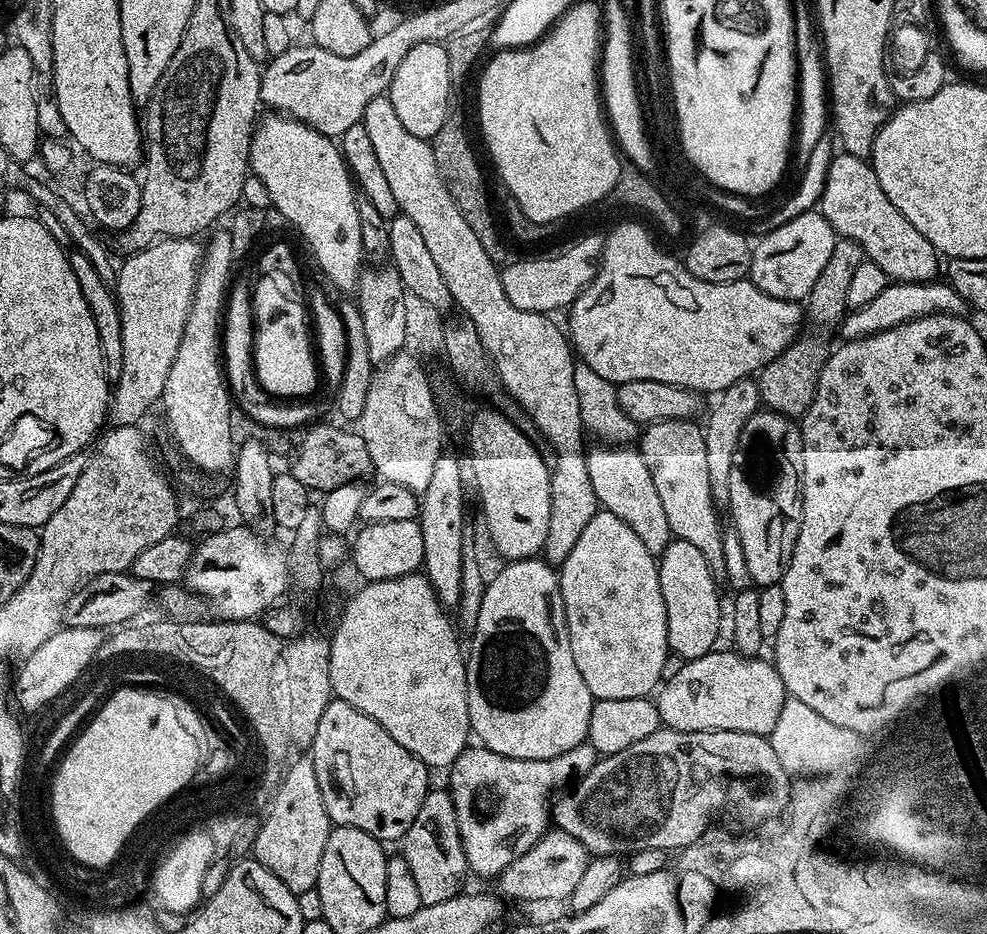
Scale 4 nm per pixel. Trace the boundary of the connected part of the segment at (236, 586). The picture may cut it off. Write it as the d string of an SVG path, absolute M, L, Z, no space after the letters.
M247 526L239 527L221 527L205 535L208 537L195 545L186 573L188 591L204 597L221 621L263 617L279 601L276 599L290 588L285 553L275 552L261 533L253 532Z

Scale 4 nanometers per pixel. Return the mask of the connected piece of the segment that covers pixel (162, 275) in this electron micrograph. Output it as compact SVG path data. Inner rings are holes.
M183 236L182 238L174 238L173 240L163 240L154 246L150 246L146 250L131 253L131 255L125 259L128 261L121 266L120 273L116 276L116 284L114 280L116 301L120 303L120 317L122 318L122 370L120 371L119 378L114 381L114 399L111 401L107 419L115 426L126 426L127 424L139 425L141 423L140 419L142 419L155 404L157 407L158 401L163 397L166 378L170 374L170 366L174 366L174 358L178 354L178 344L182 342L182 330L186 330L186 318L190 314L192 296L196 292L196 273L200 271L200 261L204 259L204 248L198 241L199 239L191 236Z

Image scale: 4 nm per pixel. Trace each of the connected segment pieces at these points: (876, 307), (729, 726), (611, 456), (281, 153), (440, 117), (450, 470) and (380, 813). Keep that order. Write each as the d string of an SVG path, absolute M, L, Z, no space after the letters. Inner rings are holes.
M899 282L889 283L878 298L866 302L866 306L851 309L845 315L838 331L844 340L857 340L863 336L873 336L882 330L890 330L899 324L910 322L914 318L922 318L930 314L950 314L951 316L964 316L966 305L964 300L947 282L929 282L926 284L901 284Z
M734 650L720 651L685 661L681 672L659 687L654 703L661 723L679 732L734 730L769 735L788 698L775 665L760 656L744 657Z
M632 446L596 447L600 448L587 453L587 470L597 505L603 511L614 514L614 518L622 518L622 522L626 522L626 526L634 530L642 546L646 546L646 550L650 550L652 556L659 558L674 537L665 508L658 498L654 480L639 449Z
M268 114L263 120L264 117L255 125L252 134L248 159L251 175L262 178L262 183L272 199L272 208L280 211L300 231L301 238L316 255L316 264L324 271L325 278L334 287L351 293L360 280L360 259L363 261L366 253L362 242L362 222L356 205L358 188L352 173L348 171L337 141L331 136L323 136L309 124L303 124L300 120L293 120L284 114Z
M438 43L414 46L414 50L410 50L406 58L402 58L386 95L397 111L402 126L406 126L410 134L431 141L438 134L438 130L442 130L445 120L450 115L448 95L453 95L453 92L448 49L443 43Z
M442 454L438 458L438 462L434 462L434 471L430 478L429 485L426 486L426 490L419 497L418 500L418 523L422 530L422 550L424 551L424 562L422 565L423 575L428 577L430 586L434 586L434 592L436 597L440 599L441 604L444 605L445 609L453 610L460 604L460 595L464 592L464 560L466 564L466 528L464 532L464 476L466 480L466 472L460 469L460 460L456 456L448 456L449 454Z
M335 698L318 722L310 751L318 790L322 790L322 802L333 825L362 830L381 842L403 841L430 790L427 764L406 746L398 746L374 718Z

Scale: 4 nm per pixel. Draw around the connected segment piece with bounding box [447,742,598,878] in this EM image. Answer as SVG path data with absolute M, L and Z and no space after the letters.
M587 742L549 760L506 758L502 754L494 754L494 750L483 746L464 748L447 773L447 776L449 775L447 787L452 793L454 808L458 814L458 828L462 834L462 846L469 869L480 876L496 878L502 870L506 870L506 866L522 858L522 854L526 854L526 850L535 846L543 838L544 833L549 831L550 797L553 793L586 775L595 766L597 759L598 753L594 750L594 746Z

